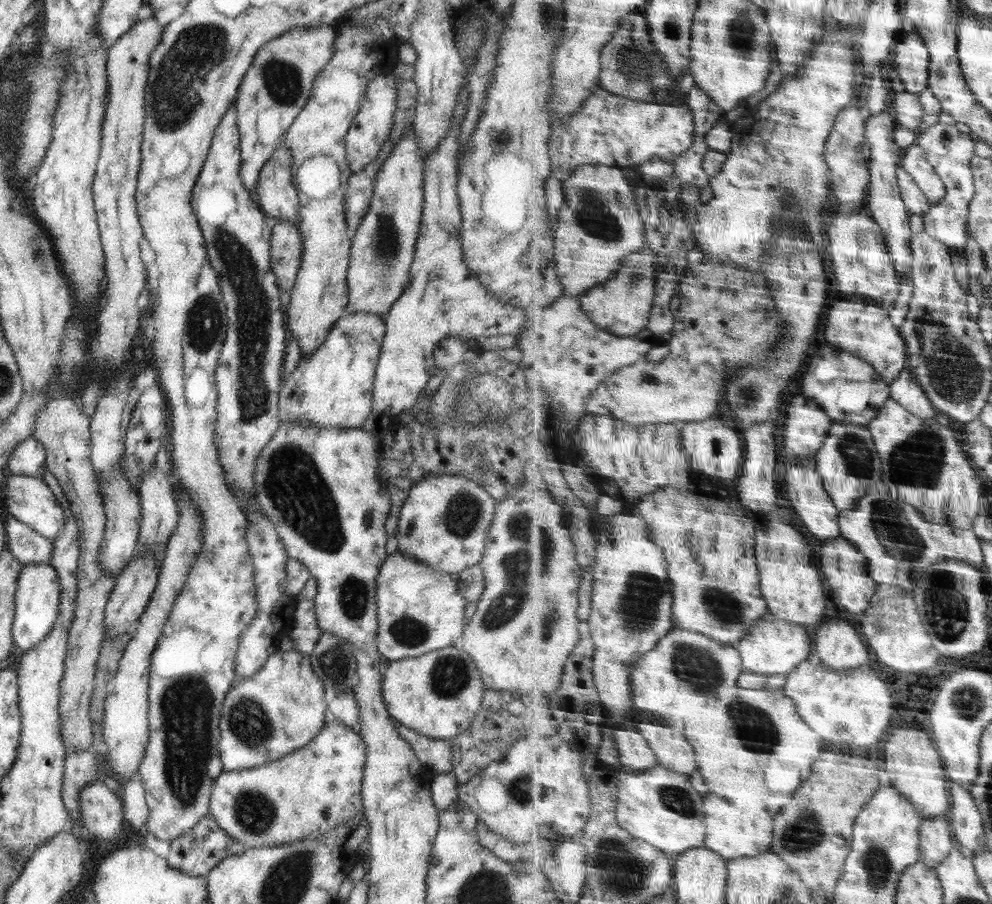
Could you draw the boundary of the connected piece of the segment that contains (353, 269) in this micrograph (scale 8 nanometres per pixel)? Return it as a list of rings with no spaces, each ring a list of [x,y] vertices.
[[[413,126],[409,133],[399,138],[398,144],[391,145],[392,153],[384,159],[380,170],[376,173],[368,212],[360,221],[358,228],[354,230],[346,275],[349,298],[346,313],[372,313],[386,316],[390,307],[397,298],[400,298],[410,282],[410,267],[415,255],[415,244],[419,235],[424,204],[424,167]]]

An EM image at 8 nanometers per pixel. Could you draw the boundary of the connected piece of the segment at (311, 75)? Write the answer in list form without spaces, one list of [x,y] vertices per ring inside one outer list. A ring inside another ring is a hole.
[[[329,26],[297,27],[285,31],[258,50],[250,69],[242,78],[235,99],[242,159],[239,175],[244,188],[252,196],[256,197],[257,182],[264,163],[283,146],[288,127],[311,96],[314,80],[335,53],[335,37],[336,31]]]

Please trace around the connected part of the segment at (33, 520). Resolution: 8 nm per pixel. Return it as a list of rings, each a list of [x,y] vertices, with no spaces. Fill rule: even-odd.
[[[7,474],[2,495],[4,513],[9,513],[13,518],[46,538],[53,539],[66,526],[66,515],[64,515],[64,509],[60,506],[60,501],[54,497],[50,487],[40,477]]]

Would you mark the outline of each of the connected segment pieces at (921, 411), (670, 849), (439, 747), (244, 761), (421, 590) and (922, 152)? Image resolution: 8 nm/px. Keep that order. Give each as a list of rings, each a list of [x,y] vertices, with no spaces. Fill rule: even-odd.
[[[910,368],[904,369],[904,372],[891,384],[891,398],[903,403],[908,410],[923,419],[935,419],[939,413],[930,395],[923,389]]]
[[[661,764],[651,769],[636,774],[632,774],[632,772],[625,769],[620,772],[620,776],[618,776],[618,812],[616,812],[618,824],[621,824],[634,836],[664,850],[668,854],[668,858],[676,862],[681,853],[700,848],[704,846],[704,842],[707,840],[706,796],[700,794],[694,788],[692,778],[688,774],[668,770],[668,767]]]
[[[389,716],[399,735],[408,742],[418,757],[420,764],[434,774],[453,772],[453,752],[451,742],[444,739],[433,739],[424,734],[418,734]]]
[[[278,650],[273,652],[264,663],[264,666],[260,667],[260,670],[257,670],[250,678],[236,680],[231,689],[226,693],[226,698],[224,699],[222,705],[222,722],[219,724],[219,733],[220,740],[218,743],[219,746],[219,755],[222,762],[224,771],[239,771],[252,769],[255,767],[263,766],[267,763],[275,762],[283,756],[302,748],[304,745],[308,744],[315,736],[318,736],[318,733],[324,728],[328,715],[327,703],[324,700],[324,685],[322,681],[314,674],[312,670],[312,665],[310,662],[310,657],[307,654],[301,653],[298,650],[290,651],[281,651]]]
[[[396,554],[386,556],[376,575],[376,606],[377,606],[377,651],[392,661],[403,658],[414,658],[446,647],[458,645],[461,634],[466,628],[464,610],[467,600],[459,593],[458,585],[450,573],[438,570],[435,566],[422,564],[410,558]]]
[[[919,144],[903,153],[902,166],[912,174],[923,188],[926,196],[933,203],[942,202],[947,197],[948,189],[944,179],[936,172],[936,167],[928,160],[927,151]]]

